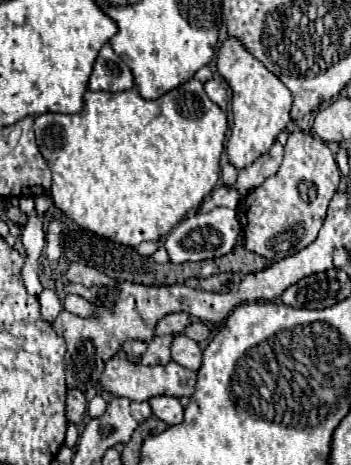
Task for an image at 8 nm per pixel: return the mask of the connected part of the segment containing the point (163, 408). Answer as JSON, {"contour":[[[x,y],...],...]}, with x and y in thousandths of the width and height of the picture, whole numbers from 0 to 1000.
{"contour":[[[450,849],[450,854],[433,854],[422,867],[433,875],[433,888],[450,901],[462,901],[467,910],[507,914],[519,905],[519,871],[513,871],[513,862],[501,854]]]}

